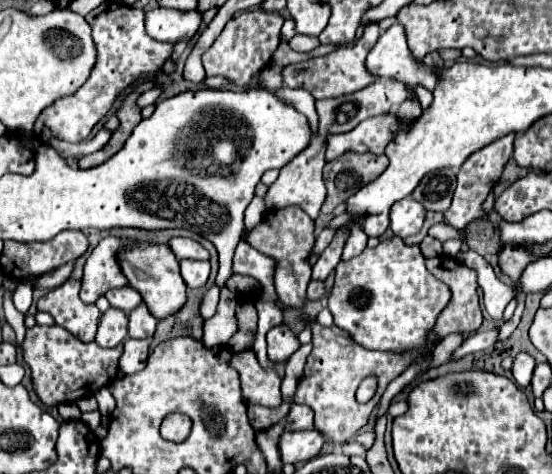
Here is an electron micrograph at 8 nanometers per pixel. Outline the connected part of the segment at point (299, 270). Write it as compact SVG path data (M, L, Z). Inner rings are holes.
M285 207L279 211L271 211L271 213L267 213L265 221L247 235L247 241L249 241L249 245L263 251L265 255L277 259L275 289L277 289L279 301L285 307L303 311L305 303L307 303L307 285L311 279L311 265L307 265L305 259L309 257L313 241L315 241L313 219L309 215L305 215L299 207ZM277 217L279 217L279 225L275 225ZM273 231L275 231L275 235L271 235Z

